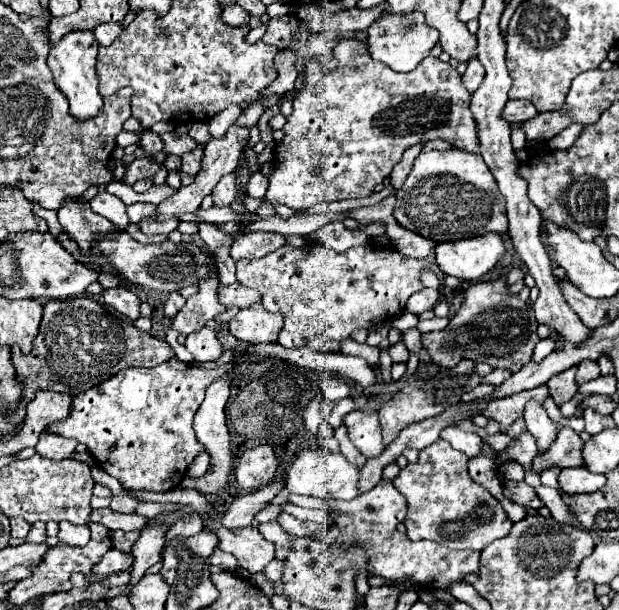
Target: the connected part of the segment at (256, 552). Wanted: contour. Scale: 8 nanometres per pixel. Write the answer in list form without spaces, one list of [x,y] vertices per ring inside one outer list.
[[[214,518],[206,520],[206,526],[218,534],[220,538],[218,548],[234,554],[238,560],[238,566],[246,568],[250,574],[262,572],[266,564],[274,560],[272,542],[264,540],[262,534],[258,534],[258,528],[248,526],[238,532],[230,532],[220,524],[220,520],[214,520]]]

